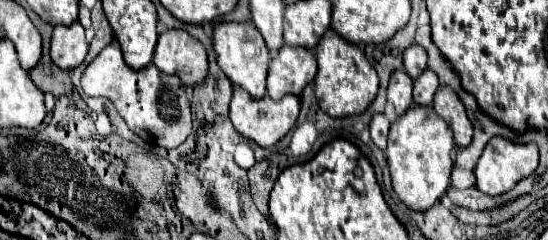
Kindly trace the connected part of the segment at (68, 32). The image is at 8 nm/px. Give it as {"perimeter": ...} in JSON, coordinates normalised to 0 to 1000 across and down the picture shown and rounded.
{"perimeter":[[[139,88],[131,104],[106,104],[95,138],[91,238],[109,288],[142,279],[161,221],[161,171],[153,146],[153,113]]]}

